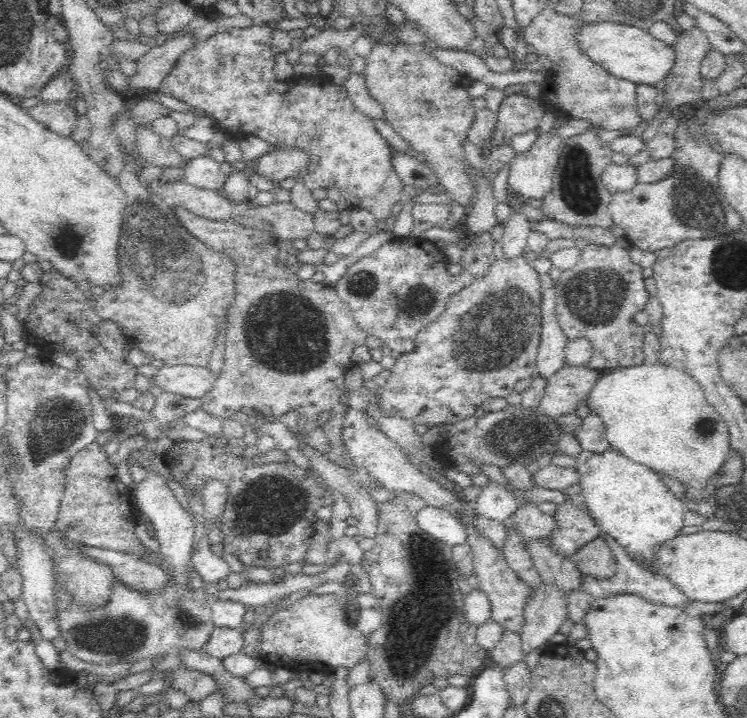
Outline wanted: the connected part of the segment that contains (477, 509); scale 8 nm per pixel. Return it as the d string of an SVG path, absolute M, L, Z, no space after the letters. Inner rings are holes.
M488 479L488 483L480 487L473 501L473 511L480 518L504 524L514 517L520 501L514 492L508 491L496 480Z

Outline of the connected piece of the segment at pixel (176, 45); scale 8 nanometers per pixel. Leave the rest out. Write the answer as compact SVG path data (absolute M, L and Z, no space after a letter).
M191 34L179 35L146 52L135 61L136 70L132 76L127 77L127 86L132 90L155 91L158 84L173 68L174 61L193 44L194 40L195 36Z

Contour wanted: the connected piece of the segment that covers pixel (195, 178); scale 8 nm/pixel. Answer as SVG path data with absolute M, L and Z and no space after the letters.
M202 154L187 162L182 179L196 188L221 192L226 176L222 172L221 164L218 164L214 158Z

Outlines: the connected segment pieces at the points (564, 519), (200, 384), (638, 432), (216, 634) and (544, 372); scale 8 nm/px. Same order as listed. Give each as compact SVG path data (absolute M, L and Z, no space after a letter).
M576 495L566 496L566 500L557 505L555 518L558 528L552 532L550 539L562 555L571 556L602 533L583 500Z
M208 364L163 365L158 369L152 384L158 384L163 392L172 392L178 396L201 398L212 386L217 375Z
M642 360L640 364L620 364L613 365L612 368L596 369L596 380L593 381L592 388L585 393L584 399L590 414L597 414L602 419L605 428L605 435L611 444L611 448L621 452L624 456L634 460L656 472L664 472L670 474L671 478L679 480L681 484L692 484L694 487L694 495L690 497L690 501L700 501L701 499L710 499L714 487L700 487L700 482L704 480L710 473L716 472L716 468L720 468L720 462L724 460L725 453L731 448L728 440L728 427L722 420L719 412L707 401L704 389L683 369L676 368L674 365L664 364L662 361L650 362Z
M214 627L208 634L208 641L197 651L201 655L223 660L242 652L242 633L243 631L240 629Z
M541 284L538 296L540 342L536 364L537 370L546 379L565 365L562 348L567 338L557 320L555 300L555 285Z

